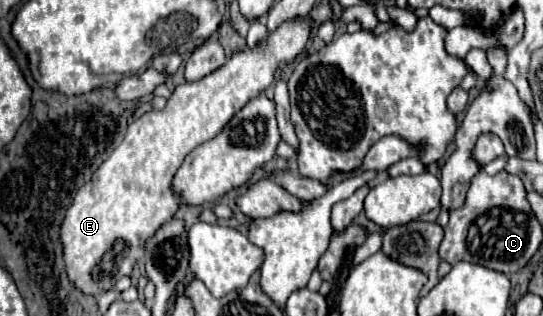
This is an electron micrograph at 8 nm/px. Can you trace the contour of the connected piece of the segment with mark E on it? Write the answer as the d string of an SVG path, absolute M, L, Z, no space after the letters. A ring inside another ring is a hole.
M307 19L283 23L255 49L235 53L211 75L177 87L165 109L149 111L129 125L123 143L77 191L59 227L67 277L81 293L105 293L121 277L131 275L135 263L145 255L145 243L179 207L169 185L185 155L213 139L249 99L273 83L275 67L293 61L305 49L309 29Z

